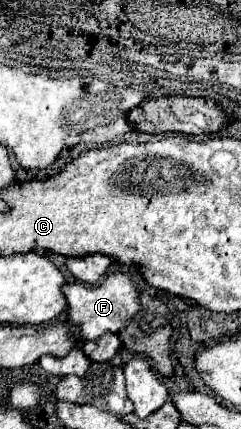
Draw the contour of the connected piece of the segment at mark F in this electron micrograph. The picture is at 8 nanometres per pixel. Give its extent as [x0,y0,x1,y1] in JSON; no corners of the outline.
[62,272,140,340]

